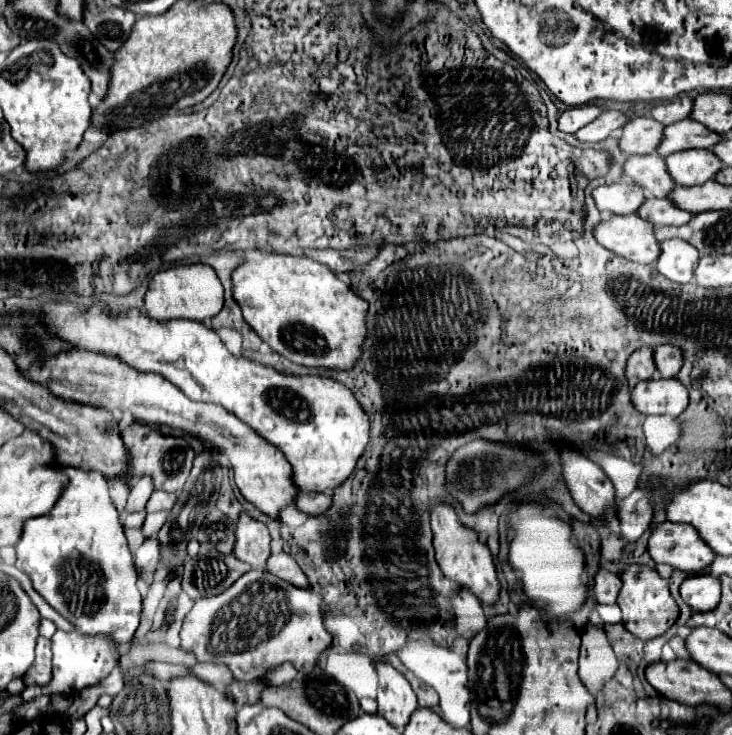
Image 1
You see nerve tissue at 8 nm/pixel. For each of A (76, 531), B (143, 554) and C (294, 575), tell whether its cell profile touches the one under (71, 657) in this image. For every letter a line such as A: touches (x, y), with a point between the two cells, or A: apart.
A: touches (102, 635)
B: apart
C: apart

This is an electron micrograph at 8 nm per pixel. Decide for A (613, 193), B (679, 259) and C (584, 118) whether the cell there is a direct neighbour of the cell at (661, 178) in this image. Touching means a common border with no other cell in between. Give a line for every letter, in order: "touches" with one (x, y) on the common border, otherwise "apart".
A: touches (638, 185)
B: apart
C: apart

